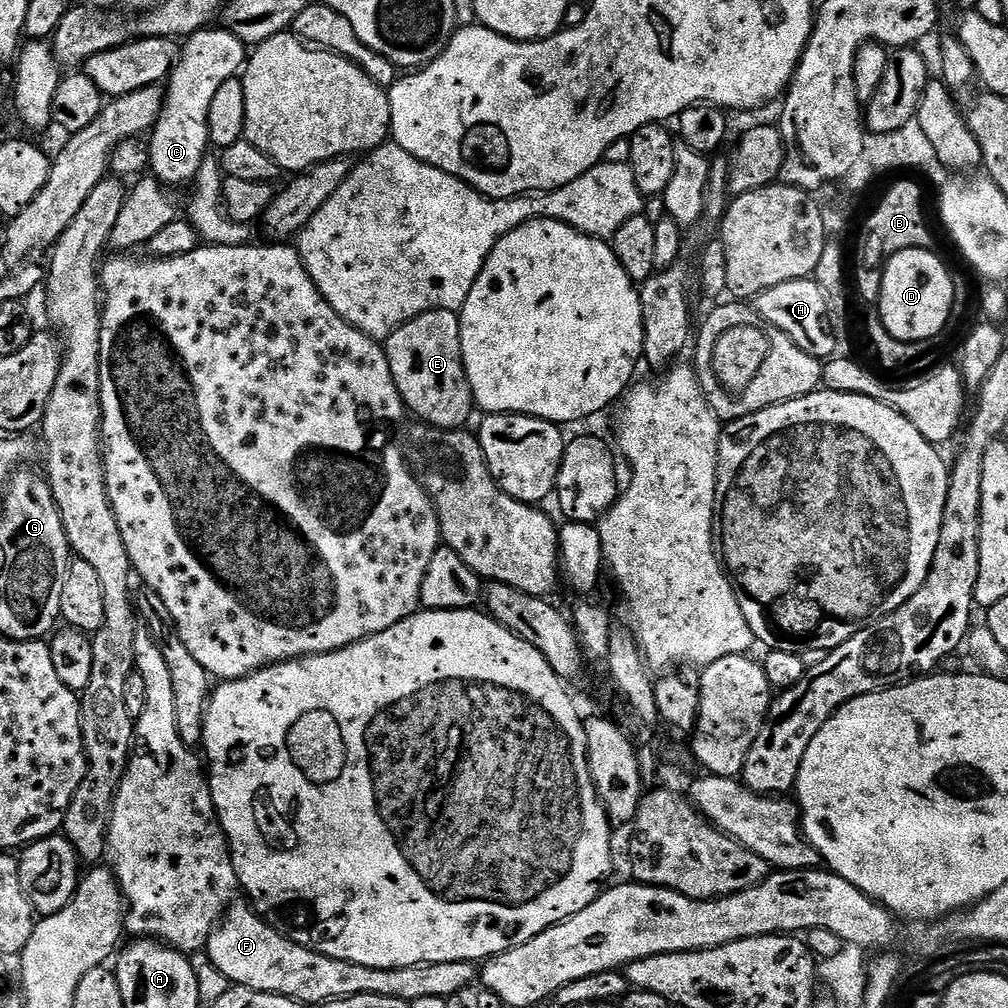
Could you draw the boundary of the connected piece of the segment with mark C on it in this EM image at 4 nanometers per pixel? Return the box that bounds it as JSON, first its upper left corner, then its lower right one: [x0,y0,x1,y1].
[147,26,246,188]

